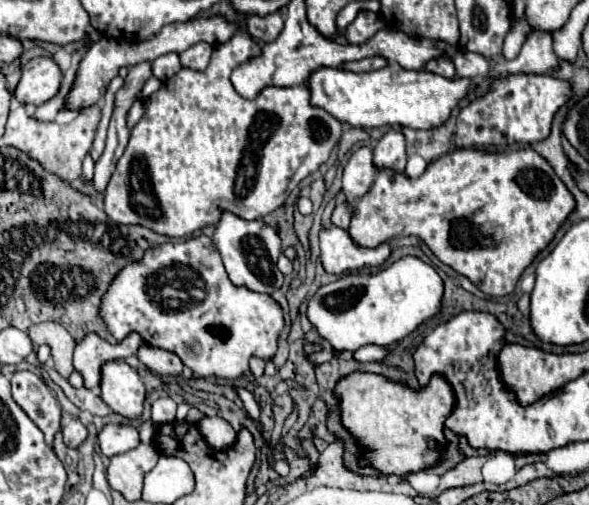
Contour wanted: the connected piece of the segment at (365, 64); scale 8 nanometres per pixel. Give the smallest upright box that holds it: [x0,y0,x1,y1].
[342,58,388,72]

